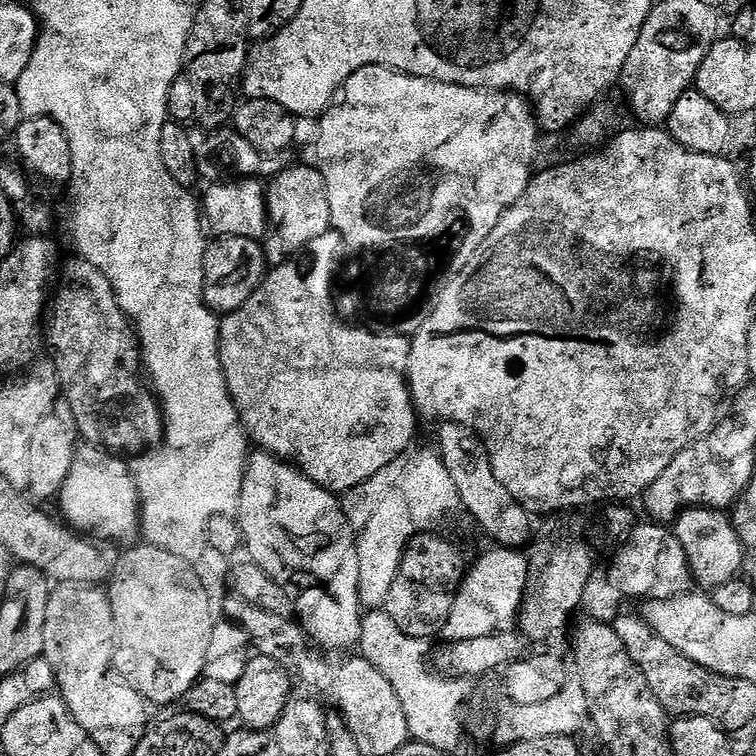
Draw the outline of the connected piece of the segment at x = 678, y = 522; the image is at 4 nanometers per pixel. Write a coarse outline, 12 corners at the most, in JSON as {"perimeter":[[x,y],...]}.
{"perimeter":[[688,506],[674,521],[697,585],[731,584],[746,565],[737,525]]}

